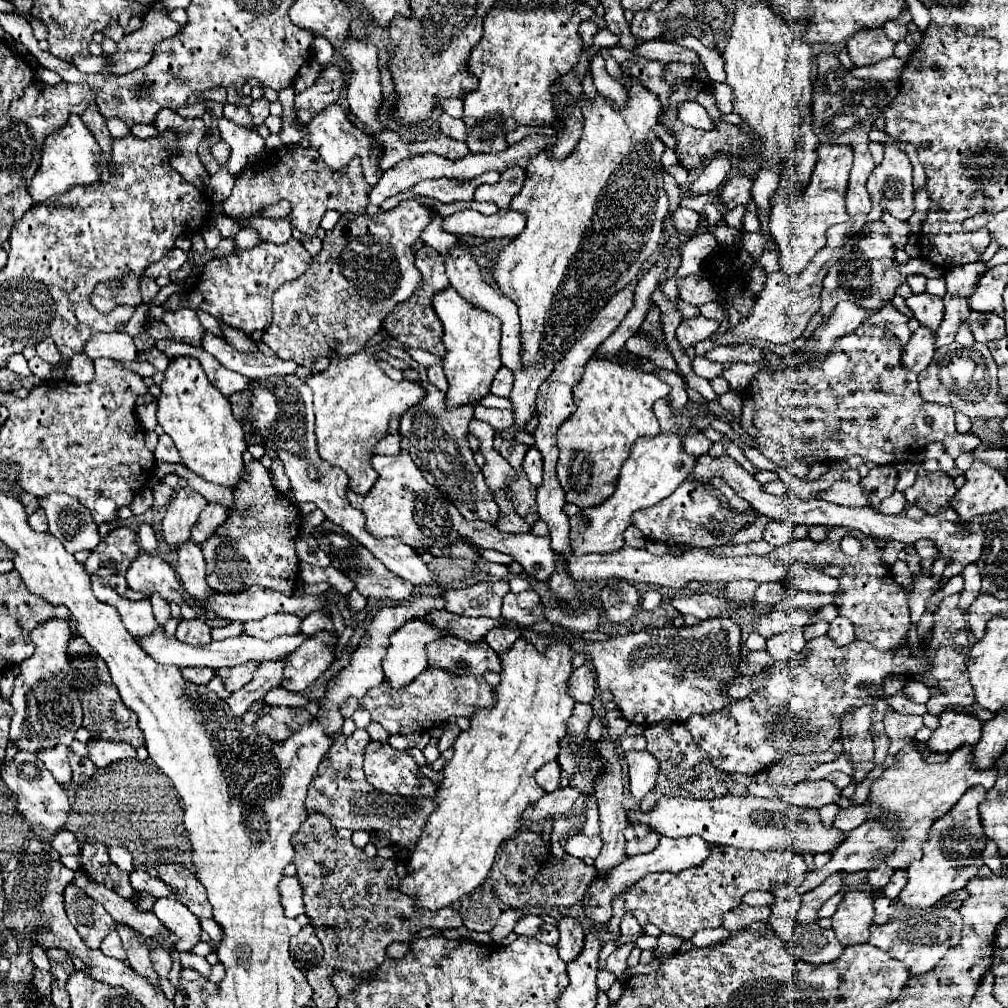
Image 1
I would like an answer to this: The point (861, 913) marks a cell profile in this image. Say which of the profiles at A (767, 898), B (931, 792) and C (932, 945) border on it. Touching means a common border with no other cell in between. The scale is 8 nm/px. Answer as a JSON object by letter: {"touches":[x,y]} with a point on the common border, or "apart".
{"A":"apart","B":"apart","C":{"touches":[869,932]}}

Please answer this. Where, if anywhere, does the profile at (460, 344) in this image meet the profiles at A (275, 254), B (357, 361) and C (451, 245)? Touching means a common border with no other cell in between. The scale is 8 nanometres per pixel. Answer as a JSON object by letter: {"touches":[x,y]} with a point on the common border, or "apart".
{"A":"apart","B":"apart","C":{"touches":[486,311]}}

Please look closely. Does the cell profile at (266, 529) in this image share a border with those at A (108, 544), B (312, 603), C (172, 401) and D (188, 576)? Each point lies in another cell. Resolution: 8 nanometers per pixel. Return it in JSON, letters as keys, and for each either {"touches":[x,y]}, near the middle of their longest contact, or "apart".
{"A":"apart","B":{"touches":[250,586]},"C":{"touches":[240,476]},"D":{"touches":[205,567]}}

